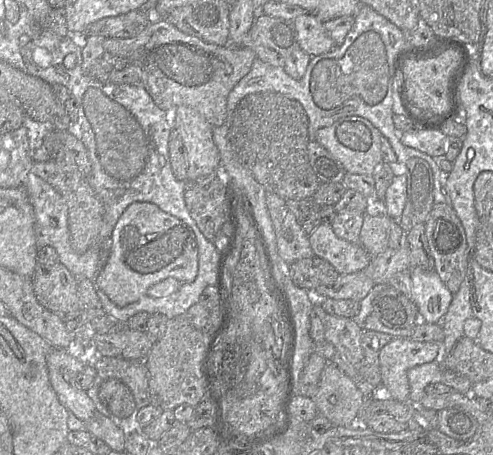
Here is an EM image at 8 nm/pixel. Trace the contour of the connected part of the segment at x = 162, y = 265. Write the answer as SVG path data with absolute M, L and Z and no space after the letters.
M149 202L132 203L117 221L111 235L111 252L95 279L97 290L102 290L119 307L125 307L147 295L148 289L166 279L175 278L181 283L192 283L199 269L196 235L183 221Z

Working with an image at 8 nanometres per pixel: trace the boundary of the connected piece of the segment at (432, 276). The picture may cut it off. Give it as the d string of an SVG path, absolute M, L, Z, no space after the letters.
M421 266L410 268L412 301L415 303L420 321L441 323L452 299L448 289L435 270Z

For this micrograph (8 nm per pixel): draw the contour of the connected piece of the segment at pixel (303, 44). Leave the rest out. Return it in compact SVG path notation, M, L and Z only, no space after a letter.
M312 15L296 17L294 25L300 49L310 56L330 52L336 45L328 35L324 23Z

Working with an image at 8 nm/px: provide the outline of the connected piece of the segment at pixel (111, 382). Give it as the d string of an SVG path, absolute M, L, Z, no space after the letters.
M97 371L93 385L99 392L99 397L112 415L119 419L129 418L136 409L136 402L130 388L117 378L109 378L101 384Z

